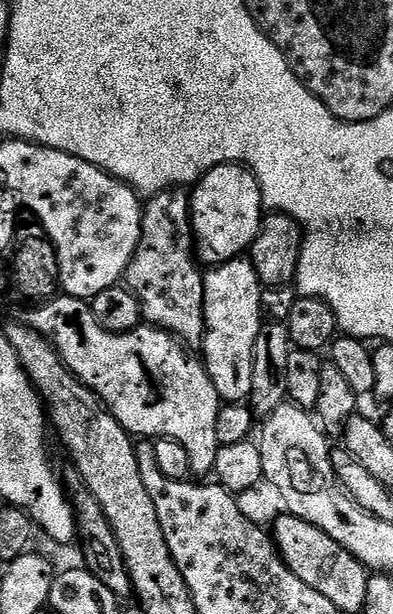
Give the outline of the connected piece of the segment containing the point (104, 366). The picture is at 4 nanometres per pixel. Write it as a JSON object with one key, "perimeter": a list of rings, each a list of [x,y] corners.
{"perimeter":[[[67,295],[41,304],[40,309],[26,317],[27,324],[37,329],[42,336],[48,338],[56,346],[58,355],[90,387],[99,395],[100,402],[118,419],[118,423],[129,435],[140,439],[169,437],[182,447],[186,447],[186,455],[190,455],[190,467],[193,474],[211,474],[216,467],[216,456],[221,445],[218,443],[218,411],[221,407],[218,391],[214,391],[214,383],[210,379],[203,360],[191,357],[185,346],[164,329],[155,328],[147,323],[129,333],[111,333],[106,331],[94,319],[92,306],[87,301]]]}

